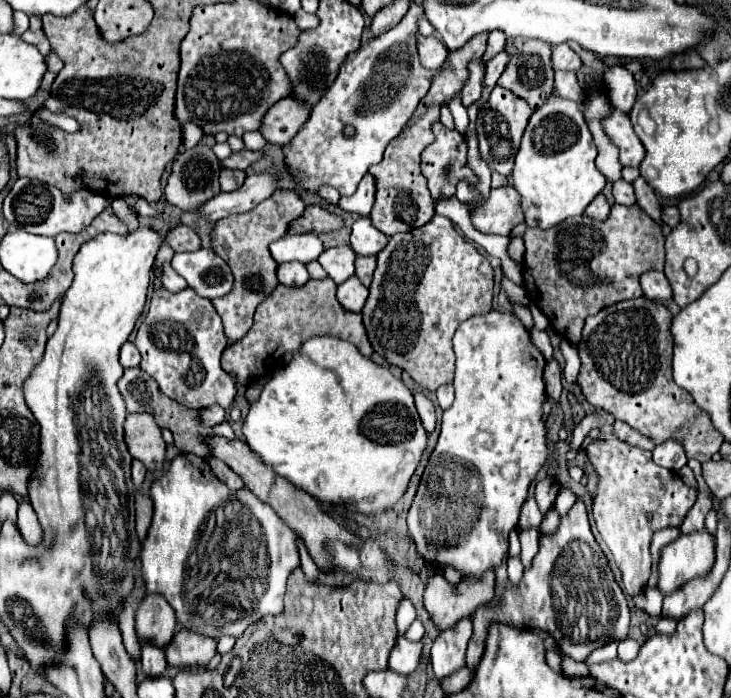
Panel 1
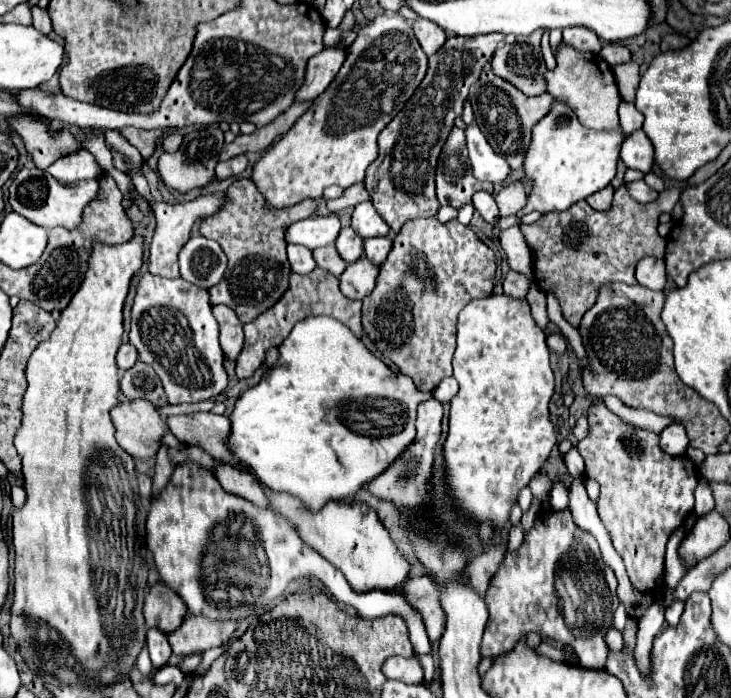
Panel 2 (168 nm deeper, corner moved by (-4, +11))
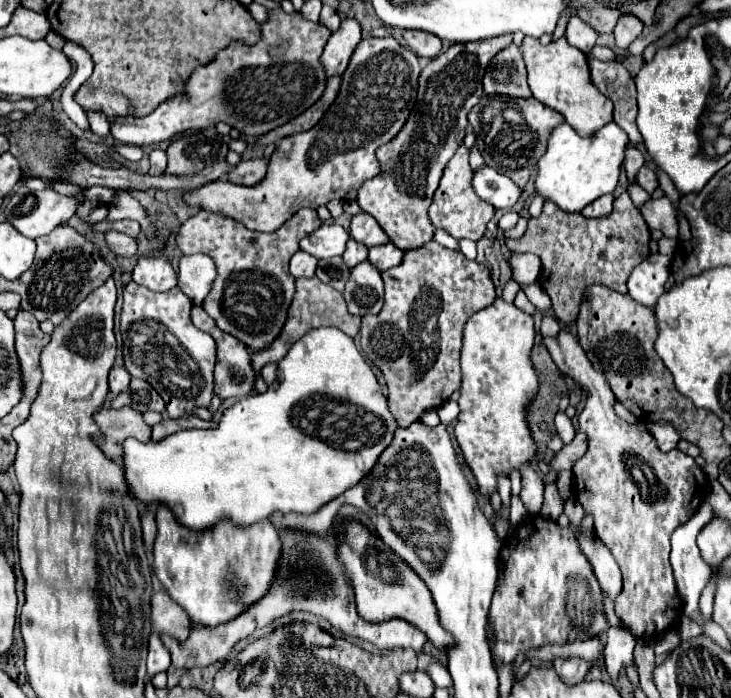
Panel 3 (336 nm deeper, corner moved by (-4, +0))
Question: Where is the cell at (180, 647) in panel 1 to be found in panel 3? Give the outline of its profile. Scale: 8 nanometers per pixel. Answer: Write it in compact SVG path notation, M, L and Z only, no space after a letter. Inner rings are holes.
M287 533L287 547L285 547L285 535L283 539L283 559L279 575L275 577L275 583L271 591L259 601L253 603L245 613L241 613L237 619L217 625L217 627L197 627L191 631L187 641L175 641L169 635L161 637L163 645L171 653L173 667L177 669L191 669L191 667L205 667L215 661L221 661L227 657L227 653L233 649L233 645L241 639L247 639L257 627L263 627L277 617L289 615L291 611L309 611L313 615L319 615L327 619L335 629L343 631L345 635L365 639L379 649L395 649L395 647L411 647L413 651L423 651L423 645L427 643L427 635L419 631L415 625L405 623L403 619L389 619L371 623L359 617L355 609L355 601L351 595L351 587L343 583L343 571L339 571L339 563L335 563L335 551L331 551L331 543L325 543L319 535L313 533Z

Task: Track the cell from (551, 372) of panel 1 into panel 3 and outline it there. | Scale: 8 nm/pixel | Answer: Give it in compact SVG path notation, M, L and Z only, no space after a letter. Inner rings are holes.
M545 315L543 323L541 323L541 335L543 337L555 337L561 329L561 323L553 317L553 315Z

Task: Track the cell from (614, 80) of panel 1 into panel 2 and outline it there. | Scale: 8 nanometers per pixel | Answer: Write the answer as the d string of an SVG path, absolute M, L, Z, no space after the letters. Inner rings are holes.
M621 102L621 106L619 106L619 122L621 122L621 132L625 136L631 136L631 132L635 132L635 130L639 130L643 126L643 114L635 108L635 104Z

